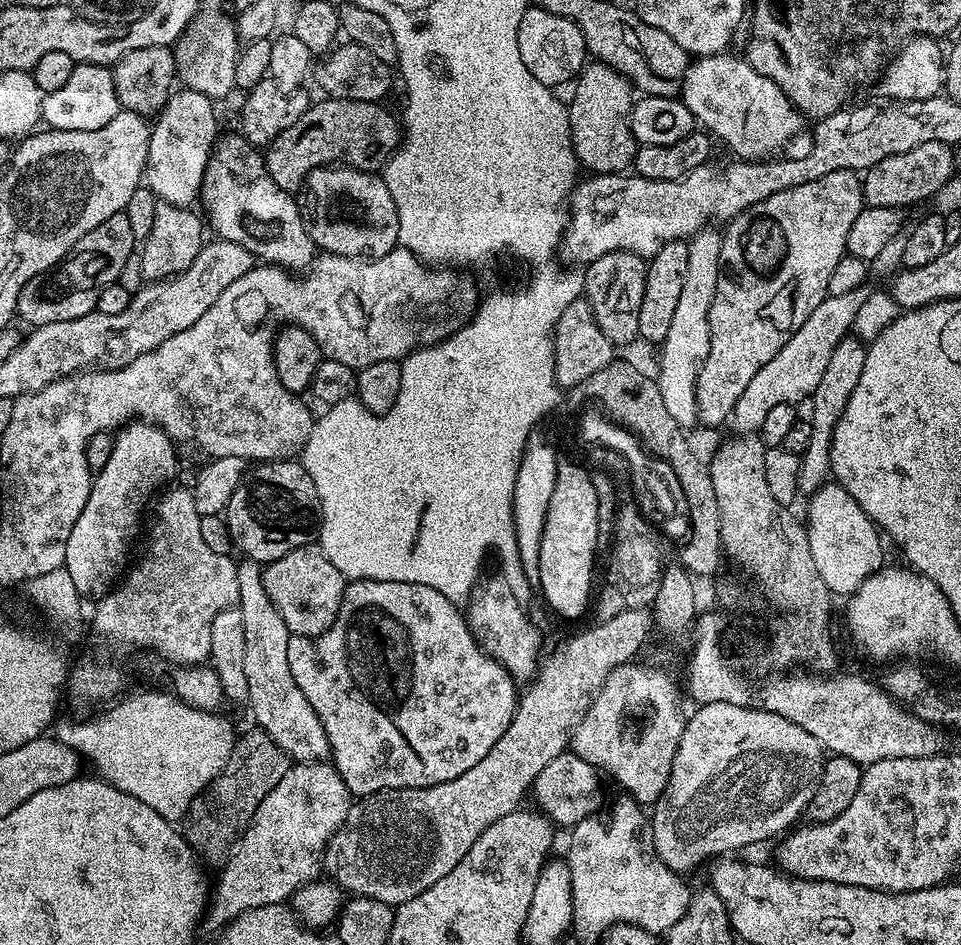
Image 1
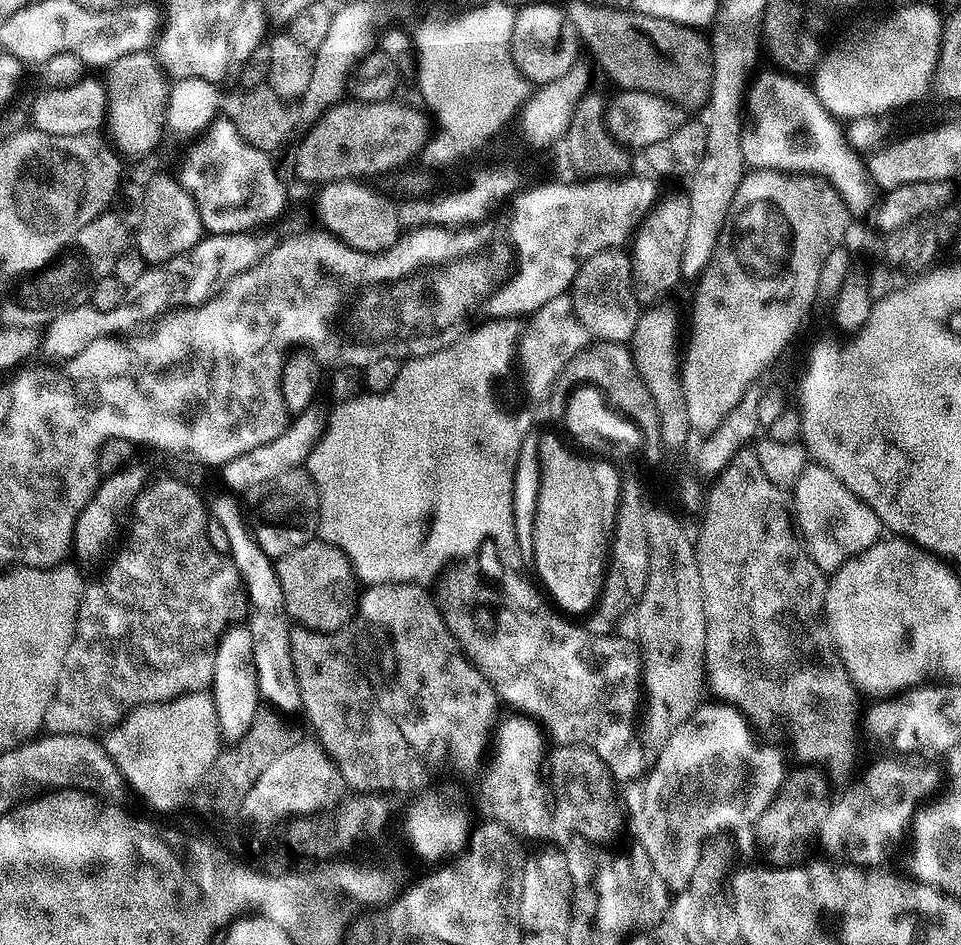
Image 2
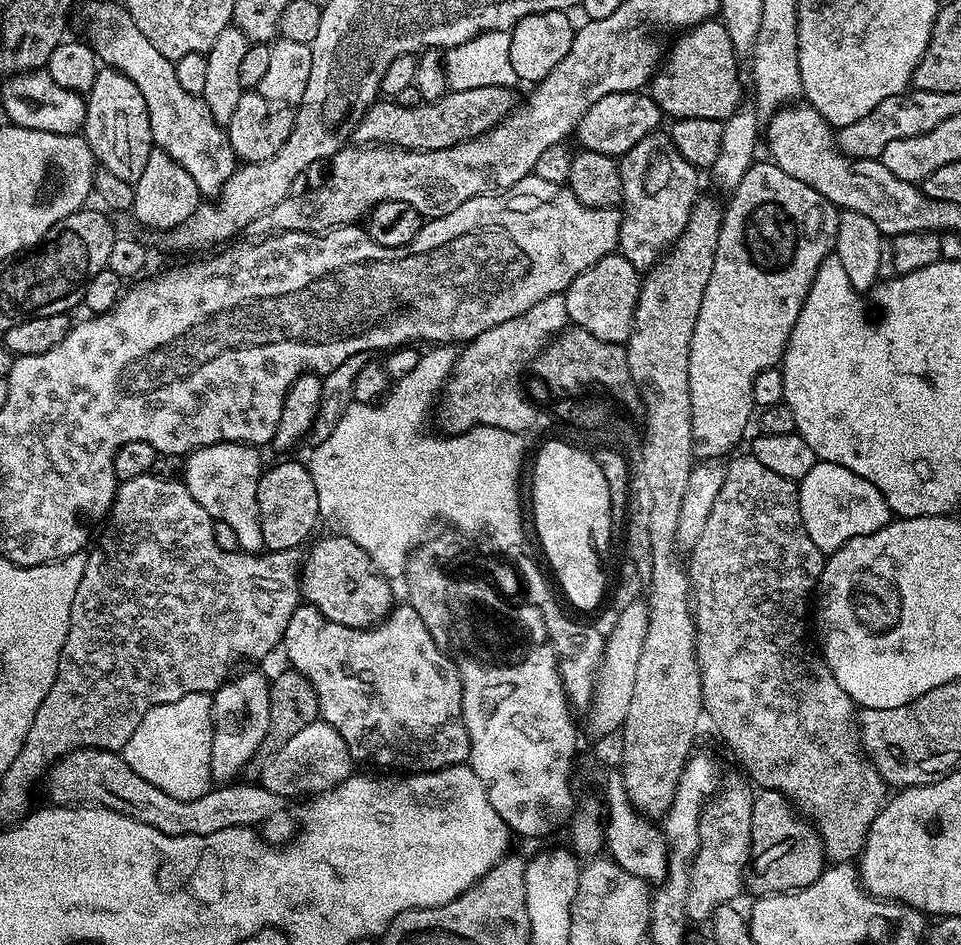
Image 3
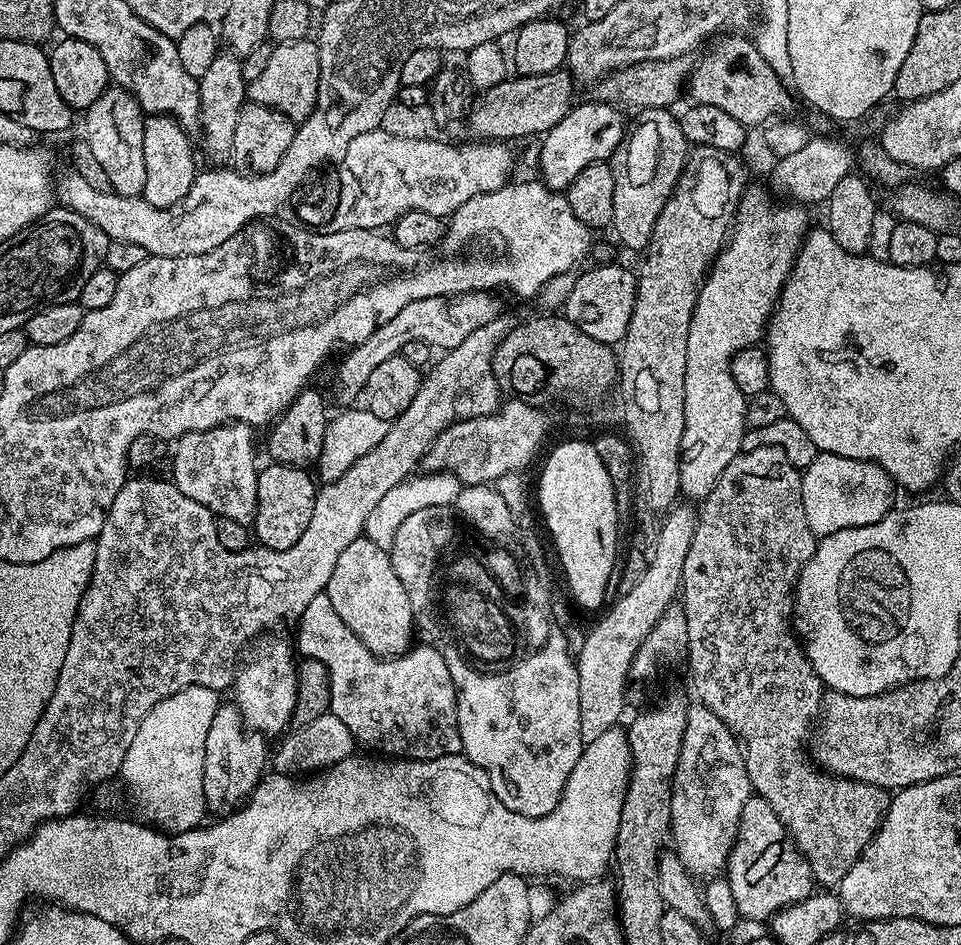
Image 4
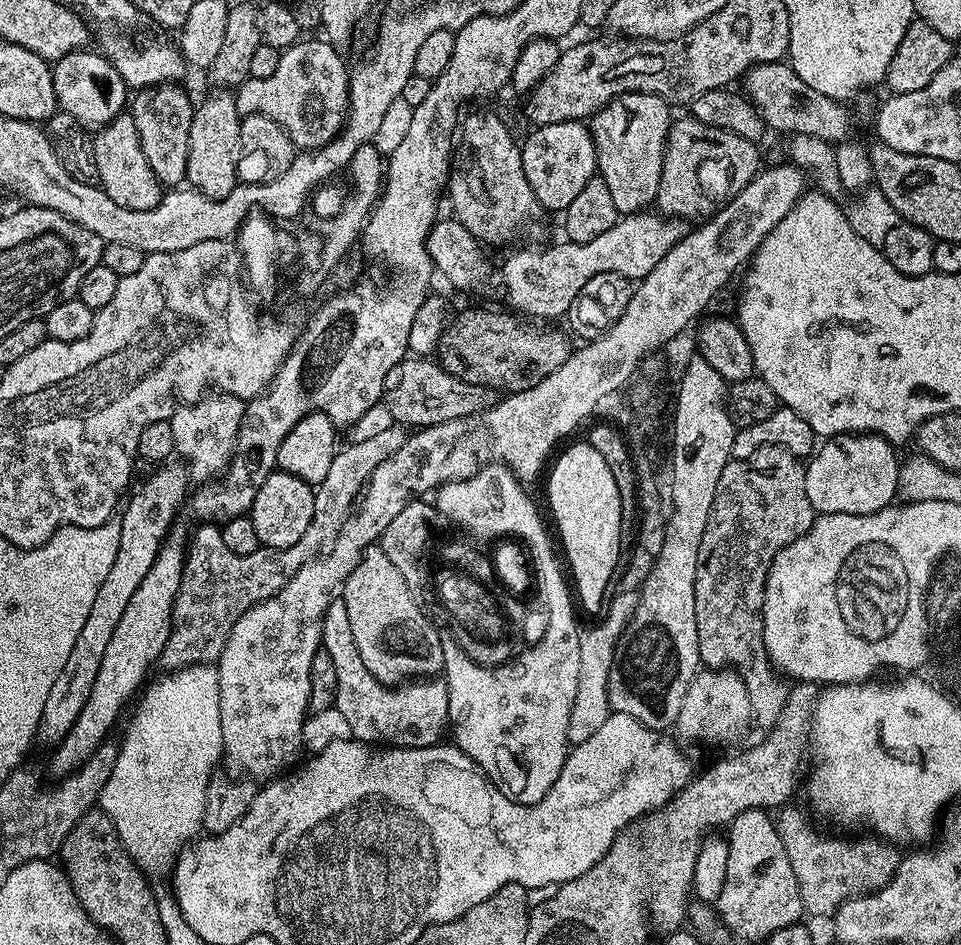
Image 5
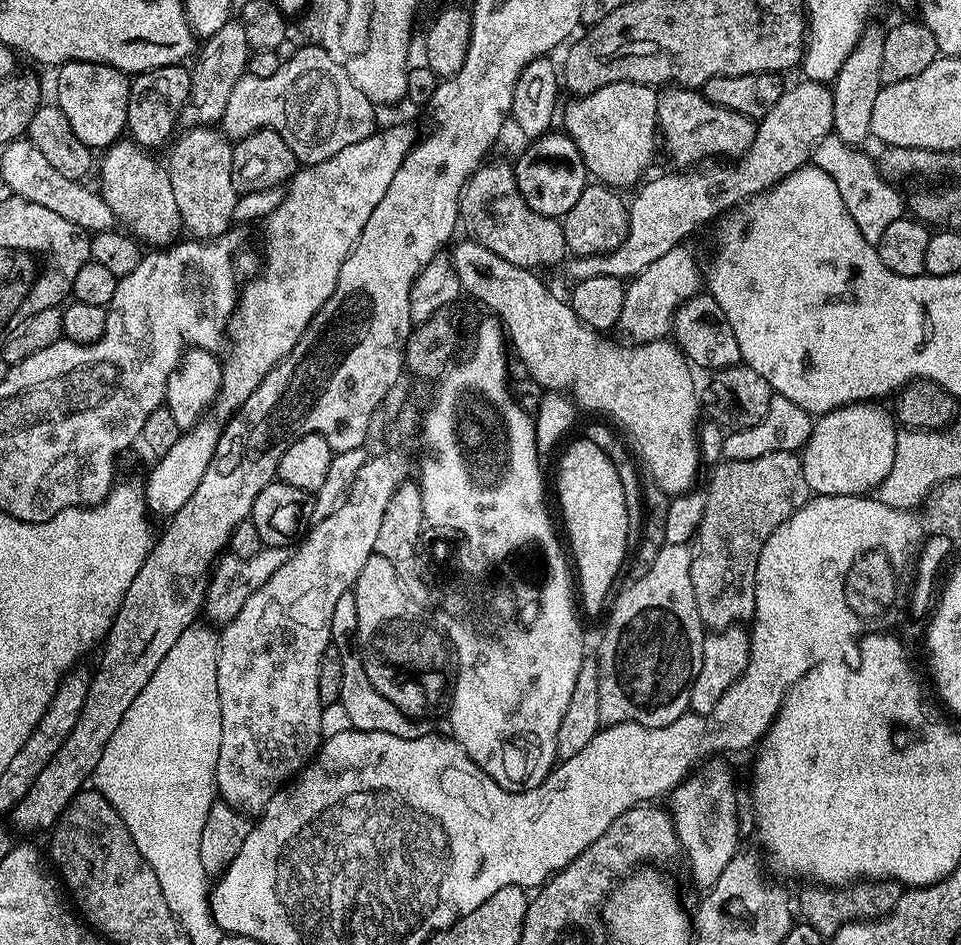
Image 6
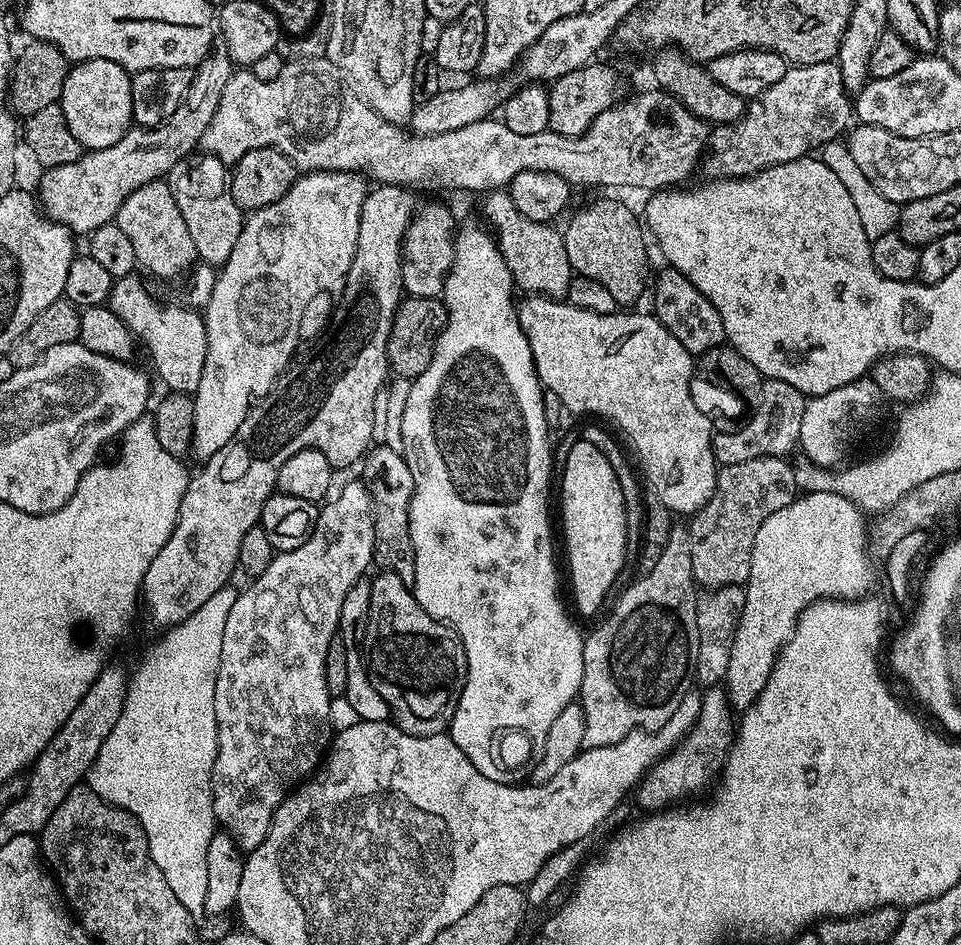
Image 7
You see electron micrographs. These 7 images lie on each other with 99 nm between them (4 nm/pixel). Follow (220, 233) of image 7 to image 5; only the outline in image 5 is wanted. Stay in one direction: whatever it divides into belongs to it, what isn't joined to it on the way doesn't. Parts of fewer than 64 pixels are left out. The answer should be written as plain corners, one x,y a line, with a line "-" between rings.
212,90
204,101
195,105
190,122
190,142
186,158
185,177
196,191
212,200
221,200
238,183
238,154
240,153
240,122
236,97
228,90

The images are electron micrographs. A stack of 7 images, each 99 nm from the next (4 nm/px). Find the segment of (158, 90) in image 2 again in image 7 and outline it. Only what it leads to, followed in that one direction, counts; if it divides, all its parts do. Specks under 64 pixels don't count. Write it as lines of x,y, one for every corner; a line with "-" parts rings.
167,179
152,180
146,186
138,186
138,190
134,190
134,194
130,194
130,198
126,198
116,211
114,223
130,237
136,263
141,269
145,268
164,280
172,280
184,271
185,275
197,263
190,230
186,230
182,210
178,210
178,202
174,202

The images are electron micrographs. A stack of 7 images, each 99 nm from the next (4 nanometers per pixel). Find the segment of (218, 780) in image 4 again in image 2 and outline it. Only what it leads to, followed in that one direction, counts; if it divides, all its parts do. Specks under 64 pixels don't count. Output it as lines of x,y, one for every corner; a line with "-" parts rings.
233,626
220,635
216,647
210,695
218,714
220,739
232,746
243,740
256,718
256,711
262,707
259,682
255,672
253,643
247,626

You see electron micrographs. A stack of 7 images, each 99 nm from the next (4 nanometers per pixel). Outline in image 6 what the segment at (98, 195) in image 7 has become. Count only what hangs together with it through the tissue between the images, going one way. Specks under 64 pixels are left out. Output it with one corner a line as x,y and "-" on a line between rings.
239,18
228,20
226,26
218,30
218,34
203,41
198,52
201,60
197,62
196,68
191,69
190,94
180,115
180,124
185,129
219,125
222,114
226,114
226,105
230,103
230,94
234,91
234,86
238,86
238,82
248,71
248,58
253,51
248,45
246,30

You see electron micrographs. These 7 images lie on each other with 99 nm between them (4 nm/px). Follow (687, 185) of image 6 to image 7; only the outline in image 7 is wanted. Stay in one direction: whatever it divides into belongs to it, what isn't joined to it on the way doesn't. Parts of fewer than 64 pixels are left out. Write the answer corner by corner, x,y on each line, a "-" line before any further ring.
836,62
798,64
789,67
782,79
774,82
766,90
747,101
744,114
734,126
716,126
711,129
706,145
706,155
702,160
702,172
708,180
723,180
738,176
753,176
755,172
778,166
784,162
794,162
803,156
815,153
831,140
840,140
849,131
854,120
854,100
842,80
842,70

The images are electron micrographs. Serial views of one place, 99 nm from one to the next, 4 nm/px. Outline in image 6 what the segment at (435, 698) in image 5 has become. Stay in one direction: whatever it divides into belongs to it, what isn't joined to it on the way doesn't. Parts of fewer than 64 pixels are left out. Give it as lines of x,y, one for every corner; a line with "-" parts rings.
344,592
342,598
334,605
334,618
330,618
330,630
332,631
332,644
342,654
342,694
340,704
346,706
346,714
350,714
350,722
353,728
363,732
377,732
378,734
395,734
397,738
418,738
425,735
426,728
423,723
417,722
413,717
398,710
390,698
382,698
378,690
366,678
364,664
360,660
357,648
356,627
358,626
358,606
354,606
354,594

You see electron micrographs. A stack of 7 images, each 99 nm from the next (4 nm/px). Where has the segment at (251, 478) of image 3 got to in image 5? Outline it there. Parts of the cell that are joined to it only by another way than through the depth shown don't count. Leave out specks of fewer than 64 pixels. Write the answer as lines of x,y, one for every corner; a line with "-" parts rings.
220,392
205,395
195,402
181,403
172,411
168,425
170,430
174,430
175,455
186,465
193,481
211,482
228,469
232,449
236,446
236,435
242,426
244,406
245,401
237,396

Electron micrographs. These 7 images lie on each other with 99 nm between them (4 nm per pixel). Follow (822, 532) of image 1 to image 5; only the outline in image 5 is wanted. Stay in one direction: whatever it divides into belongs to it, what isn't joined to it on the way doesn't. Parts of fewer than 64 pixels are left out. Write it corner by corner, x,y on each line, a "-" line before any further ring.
849,434
825,439
807,461
806,498
818,514
862,514
869,516
889,507
897,499
896,487
901,461
896,460
897,449
880,436
871,434

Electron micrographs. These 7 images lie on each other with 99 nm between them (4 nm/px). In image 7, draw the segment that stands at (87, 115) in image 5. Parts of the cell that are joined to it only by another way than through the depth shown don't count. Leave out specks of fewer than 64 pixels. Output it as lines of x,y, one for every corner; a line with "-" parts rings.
106,58
73,63
66,74
58,103
62,114
66,114
70,134
78,138
84,150
102,150
106,146
114,146
114,142
122,139
134,124
131,75
118,66
118,62
110,62

